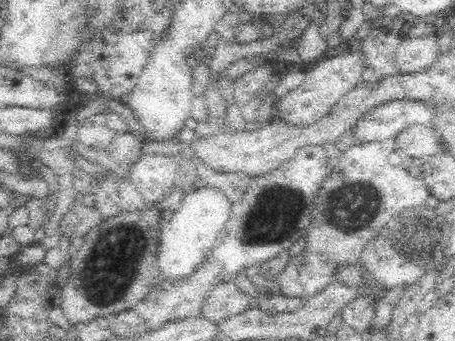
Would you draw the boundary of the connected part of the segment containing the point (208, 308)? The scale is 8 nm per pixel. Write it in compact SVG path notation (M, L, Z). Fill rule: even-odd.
M223 284L223 286L217 286L215 290L211 290L207 300L202 304L201 314L215 323L243 313L250 301L249 296L237 287L227 288L227 286L229 284Z

